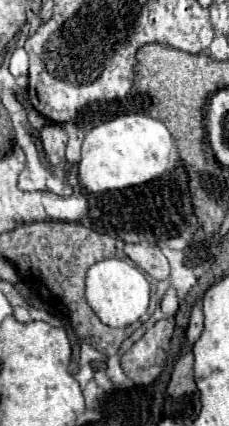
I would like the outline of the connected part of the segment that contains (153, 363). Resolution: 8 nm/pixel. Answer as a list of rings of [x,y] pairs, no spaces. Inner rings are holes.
[[[162,319],[150,327],[124,355],[122,369],[138,385],[150,385],[166,365],[166,351],[170,349],[174,323]]]

